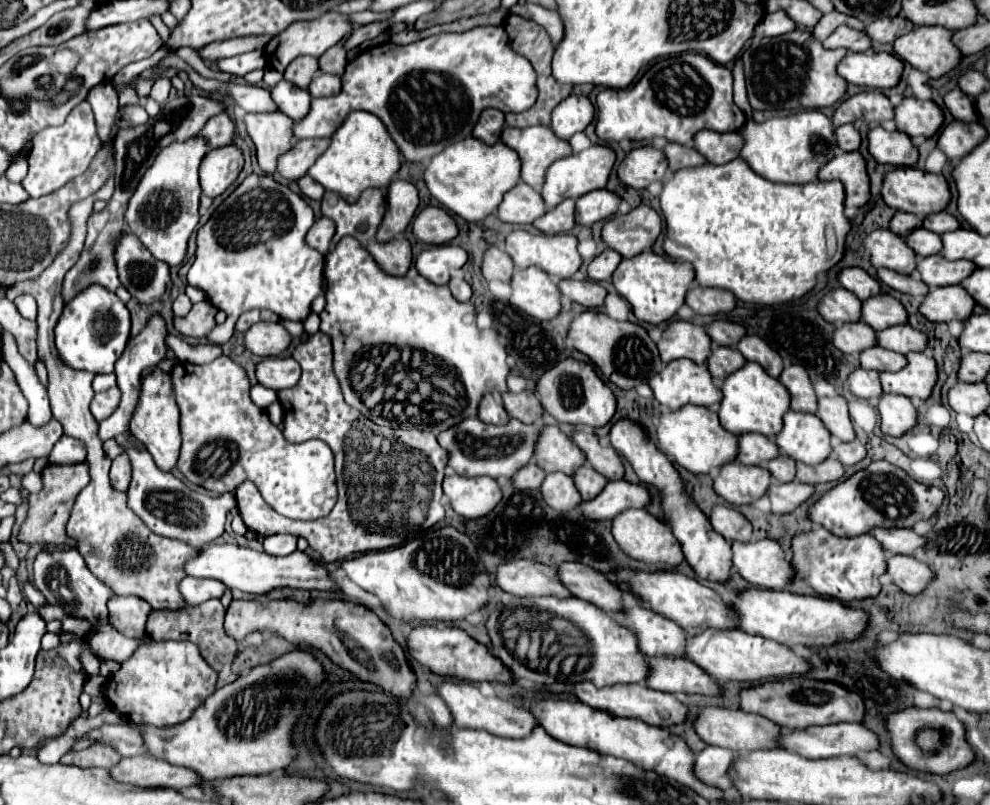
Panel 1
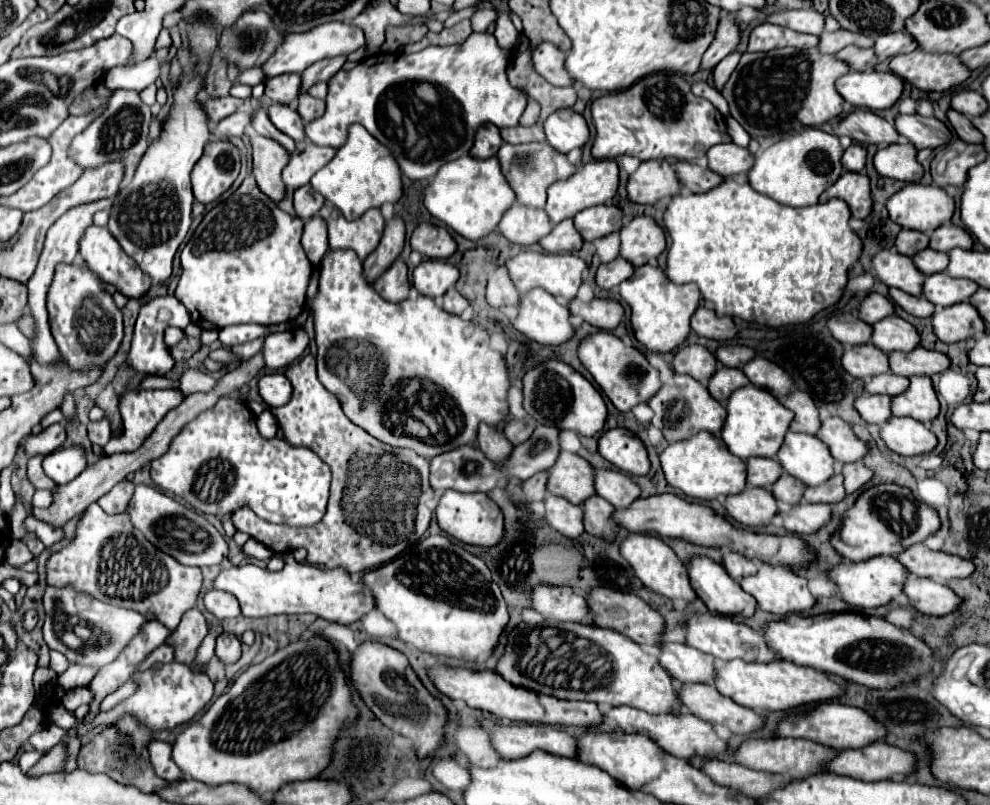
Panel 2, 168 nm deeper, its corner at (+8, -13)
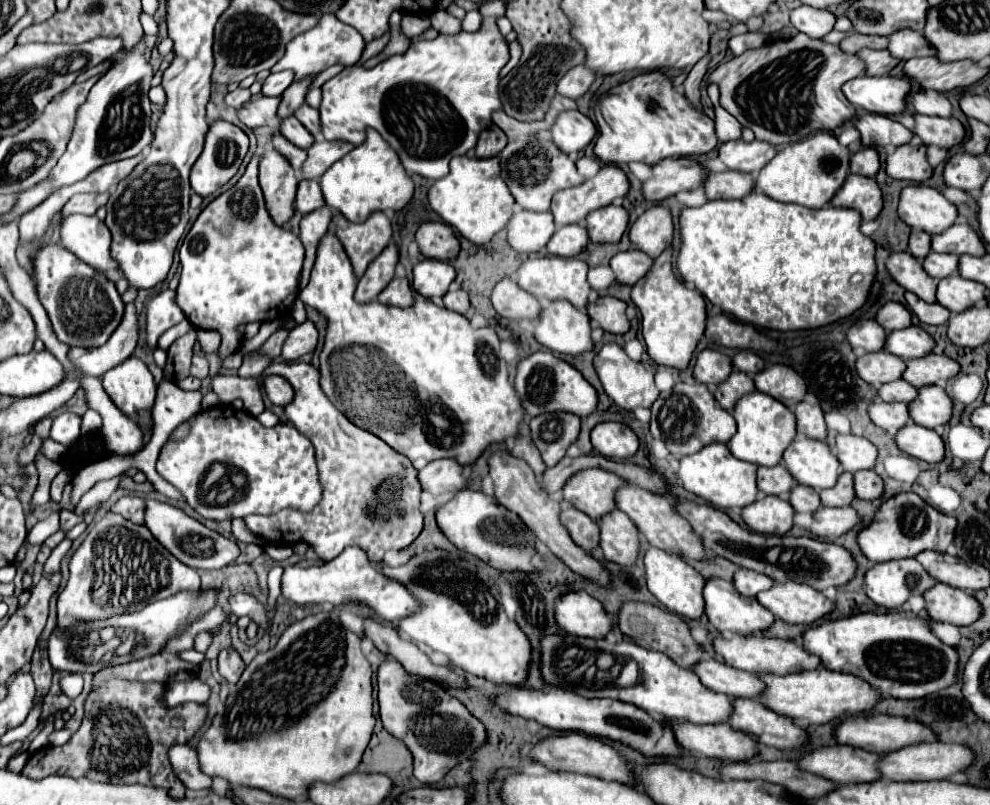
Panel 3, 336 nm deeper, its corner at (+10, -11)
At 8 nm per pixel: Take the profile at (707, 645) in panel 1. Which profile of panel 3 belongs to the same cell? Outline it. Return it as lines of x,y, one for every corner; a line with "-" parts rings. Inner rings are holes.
824,666
788,676
760,674
760,678
768,686
768,690
764,690
764,694
760,696
760,702
784,716
800,720
800,726
804,728
818,728
820,724
828,724
842,716
864,714
882,700
882,696
866,680
844,672
832,672

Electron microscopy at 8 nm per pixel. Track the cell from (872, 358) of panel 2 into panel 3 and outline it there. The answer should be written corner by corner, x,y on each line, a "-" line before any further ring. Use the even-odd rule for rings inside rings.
880,350
876,354
866,354
866,356
858,358
856,370
858,370
860,378
864,378
868,384
882,386
886,382
900,380
906,370
906,364
902,358
898,358
886,350

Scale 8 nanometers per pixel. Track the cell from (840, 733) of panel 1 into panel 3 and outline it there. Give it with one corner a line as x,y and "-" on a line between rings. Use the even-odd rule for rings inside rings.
934,742
934,744
914,744
896,752
882,754
882,760
878,764
880,772
888,780
896,782
916,782
916,780
946,780
958,772
964,772
972,766
974,762
974,752
970,746
964,744
944,744
944,742

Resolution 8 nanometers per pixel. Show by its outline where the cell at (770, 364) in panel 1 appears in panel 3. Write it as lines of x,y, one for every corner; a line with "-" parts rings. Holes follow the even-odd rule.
784,364
770,366
764,372
754,374
752,378
756,382
758,392
776,398
786,408
794,408
798,402
802,402
808,390
804,378
796,370

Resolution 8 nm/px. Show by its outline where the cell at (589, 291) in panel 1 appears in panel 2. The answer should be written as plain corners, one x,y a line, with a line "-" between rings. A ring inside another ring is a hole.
574,298
568,302
568,308
570,308
570,314
580,316
584,322
588,322
600,330
616,328
624,316
624,308
614,300
594,298
592,302
582,302
582,300

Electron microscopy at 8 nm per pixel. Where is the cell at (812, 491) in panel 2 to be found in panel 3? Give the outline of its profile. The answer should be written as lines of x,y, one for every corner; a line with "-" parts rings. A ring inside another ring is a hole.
844,472
834,488
820,490
820,498
824,506
850,506
856,498
854,494
854,478
850,472

